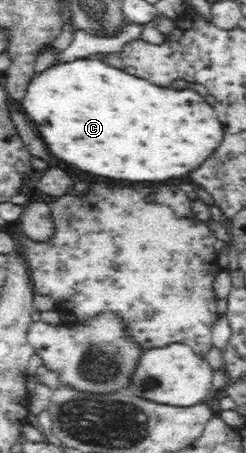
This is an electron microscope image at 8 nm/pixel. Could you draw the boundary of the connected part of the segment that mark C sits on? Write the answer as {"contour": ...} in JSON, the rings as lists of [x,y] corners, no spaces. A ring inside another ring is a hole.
{"contour":[[[95,57],[51,65],[36,75],[18,104],[48,151],[62,163],[90,175],[124,181],[166,181],[188,175],[223,141],[222,125],[210,99],[194,90],[159,87]]]}

